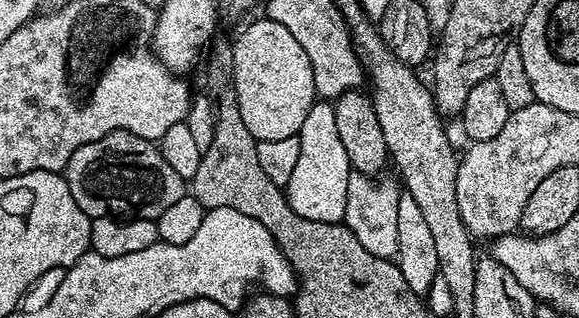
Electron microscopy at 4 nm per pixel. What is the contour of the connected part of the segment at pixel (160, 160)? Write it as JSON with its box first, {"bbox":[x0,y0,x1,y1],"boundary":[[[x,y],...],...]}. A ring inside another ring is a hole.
{"bbox":[62,131,186,221],"boundary":[[[115,131],[74,149],[62,174],[70,185],[70,193],[74,193],[74,201],[78,201],[78,209],[91,220],[123,217],[155,221],[186,193],[185,179],[166,165],[159,146],[129,131]]]}

